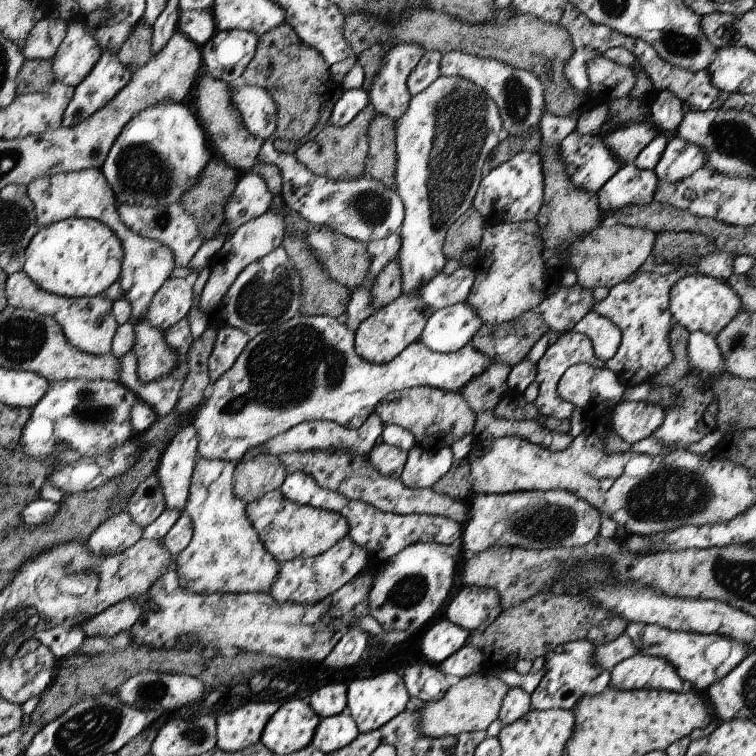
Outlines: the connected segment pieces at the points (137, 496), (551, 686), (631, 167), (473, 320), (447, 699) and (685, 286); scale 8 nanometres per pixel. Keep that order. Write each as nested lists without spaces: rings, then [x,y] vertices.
[[[152,474],[134,490],[129,498],[126,511],[140,528],[150,526],[166,508],[164,494],[156,474]]]
[[[588,640],[572,641],[562,644],[552,649],[544,656],[545,674],[543,675],[537,688],[531,694],[531,708],[536,710],[562,709],[573,710],[573,708],[582,700],[583,696],[596,696],[600,694],[610,684],[610,671],[600,668],[594,660],[594,644]]]
[[[633,162],[620,170],[598,190],[598,206],[602,215],[610,215],[626,206],[648,206],[654,200],[658,184],[652,169],[638,168]]]
[[[456,303],[434,311],[419,340],[434,352],[456,352],[469,344],[483,326],[480,316],[470,304]]]
[[[476,673],[452,681],[446,696],[436,702],[425,702],[418,709],[420,714],[420,734],[428,738],[442,738],[444,736],[458,737],[462,732],[486,730],[494,720],[499,718],[499,712],[508,694],[510,686],[500,680],[499,676],[488,676]]]
[[[700,272],[688,274],[674,284],[670,292],[669,309],[673,321],[686,328],[689,333],[704,332],[713,337],[718,336],[718,333],[743,311],[740,296],[727,282]]]

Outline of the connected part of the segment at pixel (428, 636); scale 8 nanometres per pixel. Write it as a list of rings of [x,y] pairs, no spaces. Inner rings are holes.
[[[446,619],[432,623],[421,635],[421,652],[430,663],[439,666],[467,643],[470,631]]]

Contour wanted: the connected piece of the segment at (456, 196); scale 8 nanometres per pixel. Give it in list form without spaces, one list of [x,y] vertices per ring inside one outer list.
[[[440,75],[428,88],[411,96],[408,110],[396,120],[396,187],[405,208],[405,217],[398,233],[401,247],[398,253],[402,282],[401,294],[418,295],[420,288],[430,284],[446,266],[443,246],[448,228],[472,207],[483,166],[492,150],[500,144],[504,135],[502,116],[496,102],[487,92],[461,76]]]

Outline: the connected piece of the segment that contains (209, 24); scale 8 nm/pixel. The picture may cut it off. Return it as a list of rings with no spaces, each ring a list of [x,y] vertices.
[[[212,9],[180,11],[177,30],[183,32],[199,47],[204,46],[217,32]]]

